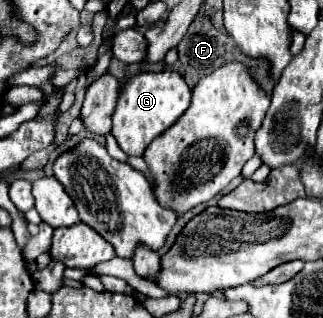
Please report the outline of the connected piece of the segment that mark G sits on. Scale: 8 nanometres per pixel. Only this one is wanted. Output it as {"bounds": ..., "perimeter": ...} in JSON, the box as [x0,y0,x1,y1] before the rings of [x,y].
{"bounds":[112,68,192,156],"perimeter":[[[170,68],[162,72],[136,74],[120,88],[120,100],[112,116],[112,136],[128,156],[142,156],[148,144],[164,130],[168,130],[186,112],[186,108],[190,106],[190,98],[192,92],[188,84],[178,72]]]}

